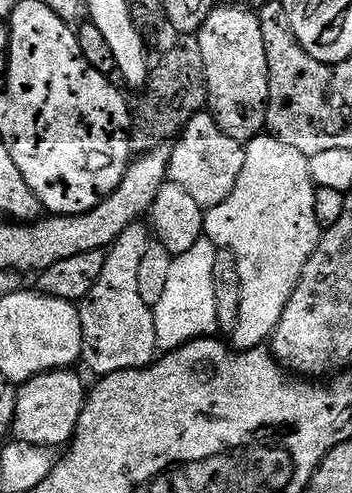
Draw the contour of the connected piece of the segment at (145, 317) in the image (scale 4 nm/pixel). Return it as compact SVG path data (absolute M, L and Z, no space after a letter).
M145 222L128 225L106 251L100 281L92 285L90 296L81 300L78 313L82 322L81 362L86 363L88 370L95 371L95 376L149 367L159 354L154 312L151 304L140 297L140 261L144 261L151 242L152 231Z

